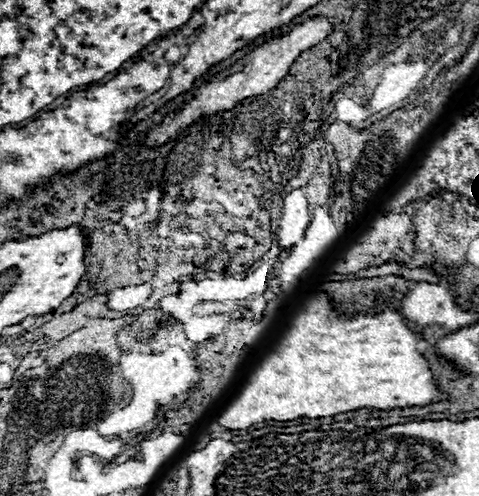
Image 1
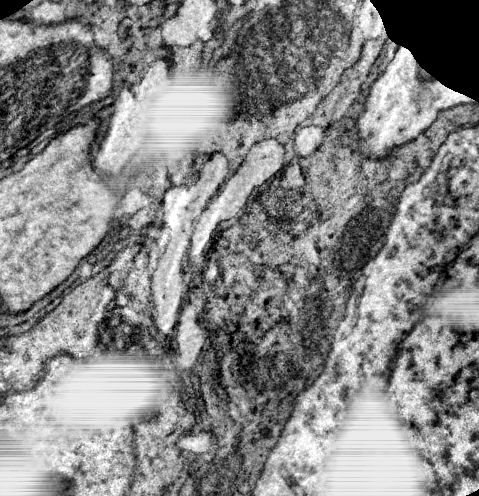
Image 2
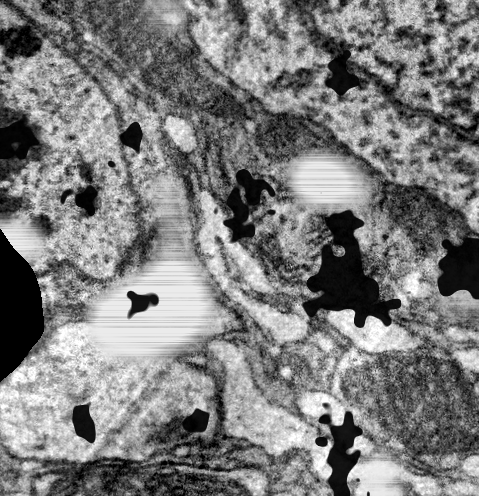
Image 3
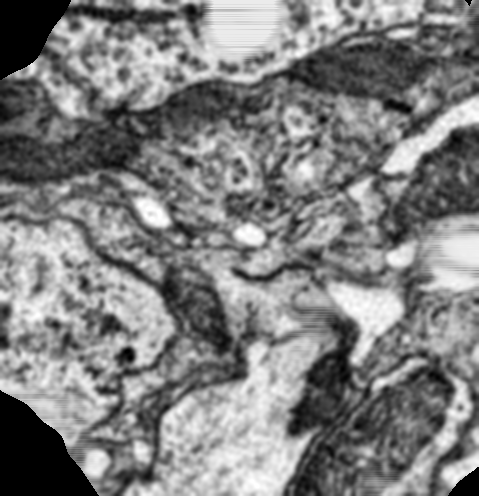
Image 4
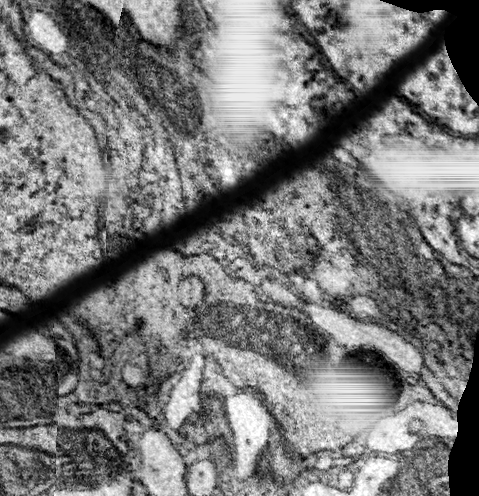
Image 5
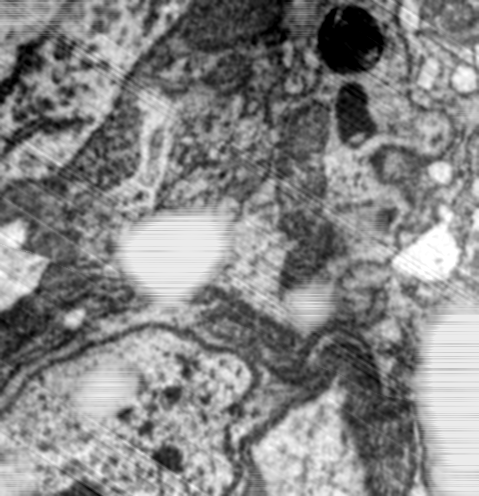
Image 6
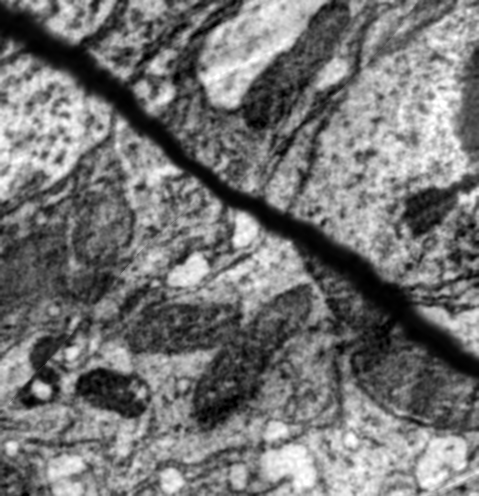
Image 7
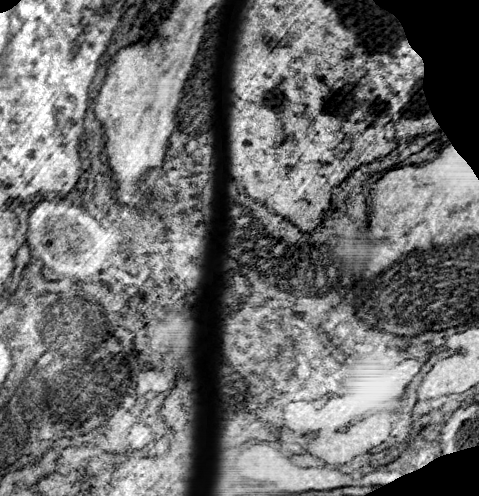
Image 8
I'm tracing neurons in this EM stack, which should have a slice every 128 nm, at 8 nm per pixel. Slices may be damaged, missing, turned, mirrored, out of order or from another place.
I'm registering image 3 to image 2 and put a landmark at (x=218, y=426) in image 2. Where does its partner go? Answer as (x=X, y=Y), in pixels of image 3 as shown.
(x=196, y=127)

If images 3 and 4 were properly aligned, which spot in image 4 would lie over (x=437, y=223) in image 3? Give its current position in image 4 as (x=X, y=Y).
(x=346, y=70)

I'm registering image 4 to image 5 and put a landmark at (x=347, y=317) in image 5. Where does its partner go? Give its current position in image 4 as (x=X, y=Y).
(x=455, y=114)

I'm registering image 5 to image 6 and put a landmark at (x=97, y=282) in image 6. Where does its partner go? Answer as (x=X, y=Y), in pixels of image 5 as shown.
(x=165, y=127)

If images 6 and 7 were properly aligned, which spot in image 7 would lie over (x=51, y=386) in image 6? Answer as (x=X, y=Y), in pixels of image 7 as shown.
(x=365, y=90)

